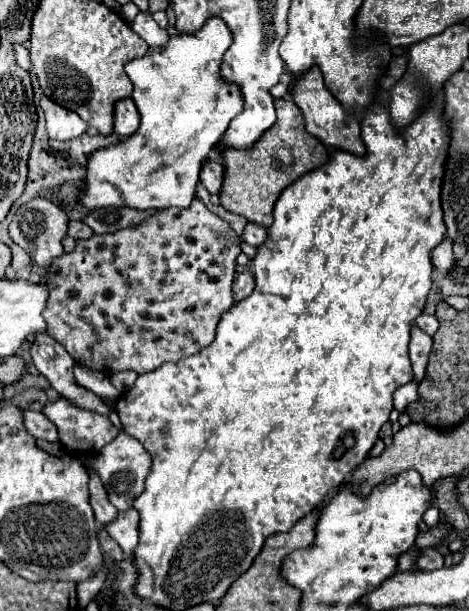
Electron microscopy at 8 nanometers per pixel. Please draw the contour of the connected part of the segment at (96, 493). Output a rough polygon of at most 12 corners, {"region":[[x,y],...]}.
{"region":[[90,472],[90,504],[102,526],[116,518],[118,510],[108,502],[98,472]]}

